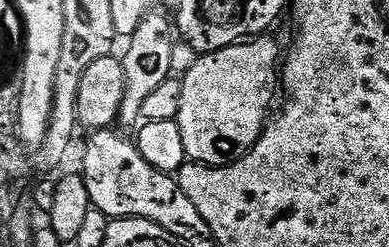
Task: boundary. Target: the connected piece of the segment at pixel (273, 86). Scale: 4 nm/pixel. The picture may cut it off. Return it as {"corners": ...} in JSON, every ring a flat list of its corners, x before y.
{"corners":[[263,34,245,42,229,44,218,52,199,55,192,70,188,70,181,77,177,122,180,135,184,138,184,150,193,163,204,164,208,168,226,168,237,160,243,160,262,137,271,115,270,103,274,100,274,91,279,91,280,88,280,52,278,56,278,44,269,40,270,38]]}

